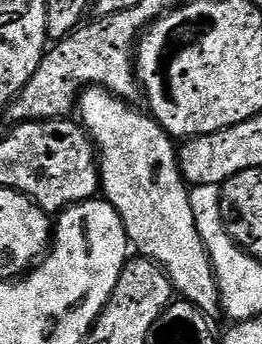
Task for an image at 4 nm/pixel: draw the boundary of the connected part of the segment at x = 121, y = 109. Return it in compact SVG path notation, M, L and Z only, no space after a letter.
M90 87L81 94L76 106L77 112L82 112L81 124L97 150L98 172L102 174L101 196L120 215L133 252L159 265L173 283L174 292L179 298L191 301L207 315L214 315L214 312L222 309L222 296L218 290L218 278L214 275L214 264L210 262L204 239L200 239L200 231L196 231L196 215L192 211L190 189L182 176L179 150L170 134L153 116L145 112L142 114L130 105L133 104L114 96L107 89Z

